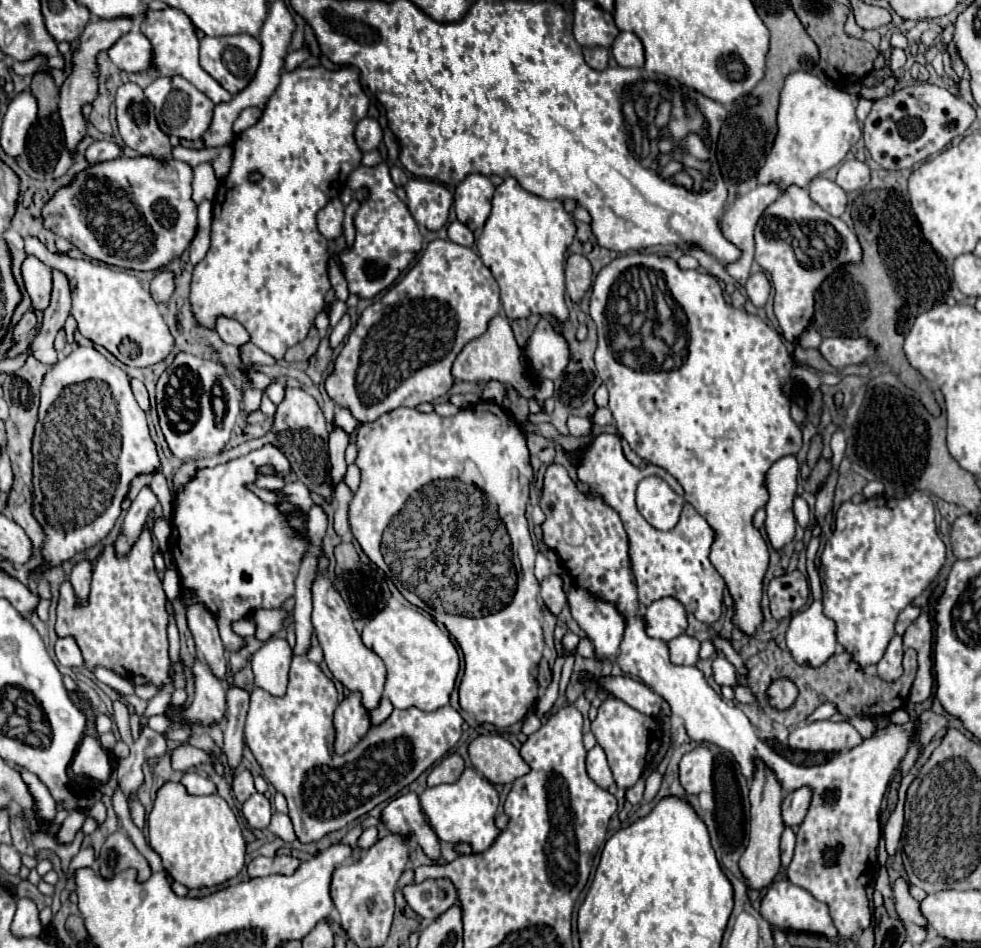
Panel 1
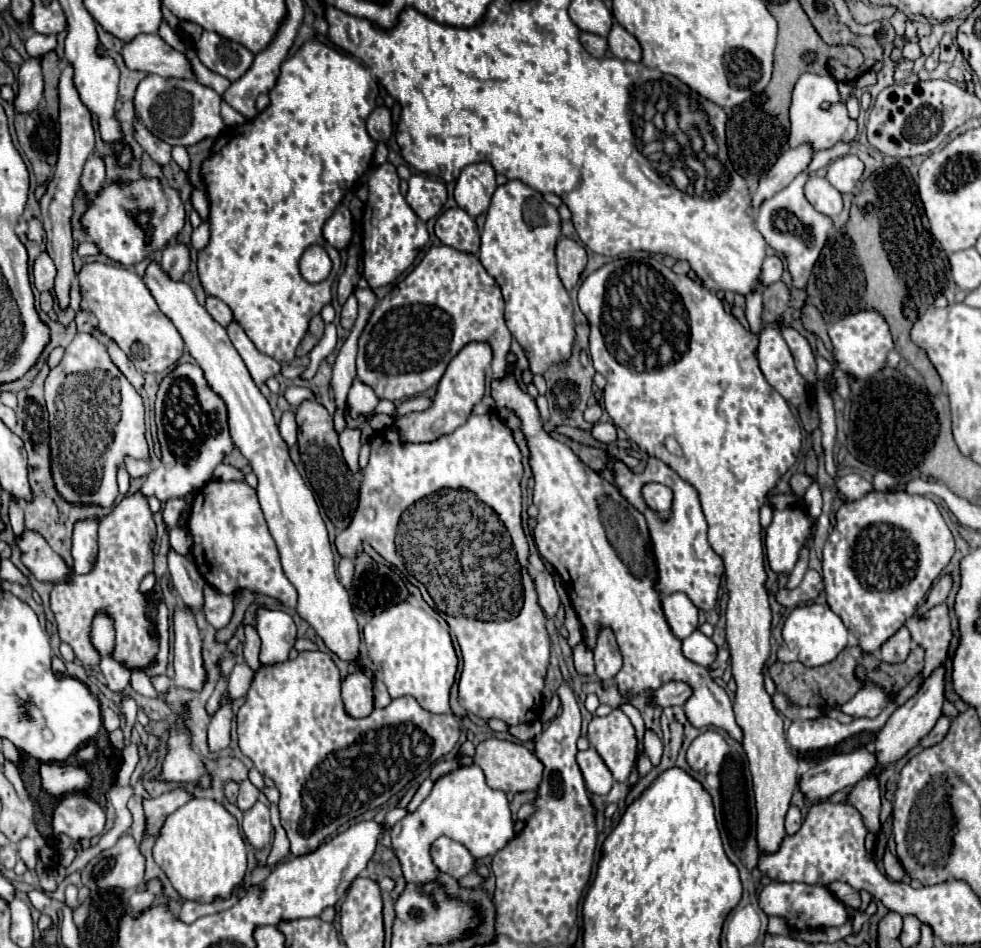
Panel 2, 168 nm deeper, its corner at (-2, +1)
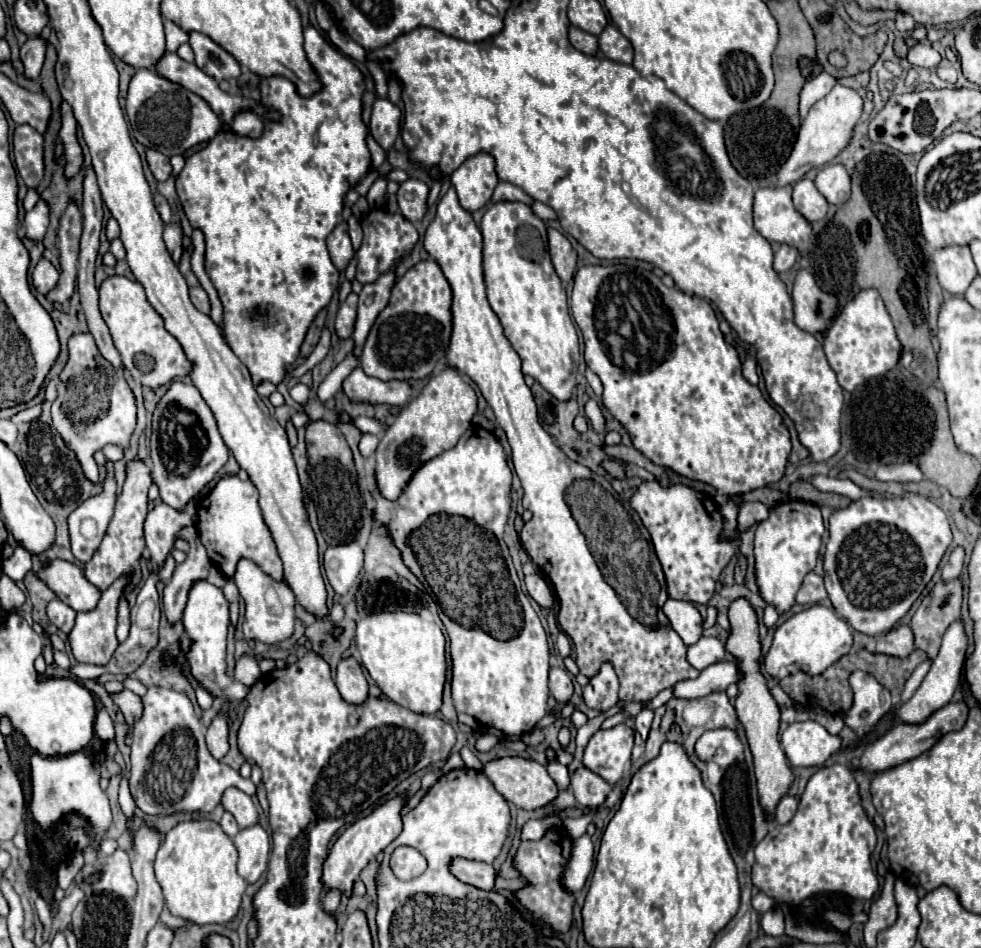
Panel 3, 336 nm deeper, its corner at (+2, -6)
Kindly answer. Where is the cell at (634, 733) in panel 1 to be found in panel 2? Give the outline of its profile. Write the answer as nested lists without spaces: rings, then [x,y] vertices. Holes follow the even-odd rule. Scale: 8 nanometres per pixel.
[[[620,709],[606,717],[594,717],[588,725],[588,741],[614,779],[626,783],[636,759],[636,733],[630,719]]]

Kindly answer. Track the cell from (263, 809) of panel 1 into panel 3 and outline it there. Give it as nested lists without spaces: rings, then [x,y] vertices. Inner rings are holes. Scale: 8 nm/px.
[[[260,824],[242,828],[234,838],[234,846],[238,848],[238,872],[244,880],[256,882],[262,878],[268,866],[270,854],[270,840],[266,830]]]

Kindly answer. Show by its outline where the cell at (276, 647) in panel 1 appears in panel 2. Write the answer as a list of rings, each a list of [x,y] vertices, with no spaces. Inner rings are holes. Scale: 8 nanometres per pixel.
[[[258,607],[256,609],[256,631],[262,639],[262,665],[274,665],[288,659],[296,639],[296,625],[286,611]]]

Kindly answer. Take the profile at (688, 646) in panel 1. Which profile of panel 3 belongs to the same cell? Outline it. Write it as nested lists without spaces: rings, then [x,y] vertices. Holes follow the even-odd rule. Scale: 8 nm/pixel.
[[[702,636],[696,644],[688,646],[686,658],[688,658],[688,662],[690,662],[696,670],[704,670],[706,666],[710,666],[710,664],[714,664],[714,662],[724,660],[724,654],[726,654],[726,650],[724,650],[724,644],[722,644],[722,642],[718,642],[716,638],[706,638],[706,636]]]

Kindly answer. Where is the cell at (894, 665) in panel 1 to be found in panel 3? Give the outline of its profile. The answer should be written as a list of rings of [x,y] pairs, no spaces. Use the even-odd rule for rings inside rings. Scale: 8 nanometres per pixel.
[[[896,626],[890,634],[876,640],[876,652],[896,658],[906,658],[914,650],[914,636],[910,626]]]

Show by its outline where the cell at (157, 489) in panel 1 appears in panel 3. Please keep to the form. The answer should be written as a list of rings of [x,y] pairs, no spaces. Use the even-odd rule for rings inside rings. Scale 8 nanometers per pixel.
[[[158,502],[146,516],[144,524],[144,538],[146,538],[146,548],[150,550],[152,562],[156,566],[164,566],[168,556],[172,554],[174,540],[182,528],[192,526],[194,518],[194,502],[186,504],[184,510],[176,510],[172,506],[166,506]]]

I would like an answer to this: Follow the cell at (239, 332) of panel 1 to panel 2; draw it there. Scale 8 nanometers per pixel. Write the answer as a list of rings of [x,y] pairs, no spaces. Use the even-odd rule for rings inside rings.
[[[208,295],[204,307],[206,307],[206,311],[208,311],[208,313],[210,313],[210,315],[220,323],[220,325],[224,325],[224,327],[234,319],[234,317],[232,317],[232,311],[228,309],[228,305],[226,305],[224,301],[220,301],[218,297]]]

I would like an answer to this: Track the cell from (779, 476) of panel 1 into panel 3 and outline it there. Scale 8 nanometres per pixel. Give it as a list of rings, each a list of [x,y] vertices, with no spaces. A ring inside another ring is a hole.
[[[788,500],[774,506],[768,520],[758,524],[754,540],[758,588],[762,598],[768,604],[776,606],[778,612],[786,612],[794,606],[794,596],[802,584],[802,578],[814,570],[822,532],[824,524],[820,508],[816,504],[800,500]]]

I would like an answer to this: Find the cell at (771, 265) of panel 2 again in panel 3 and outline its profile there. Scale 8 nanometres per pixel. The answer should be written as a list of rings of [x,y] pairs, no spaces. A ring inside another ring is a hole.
[[[780,246],[780,250],[774,254],[774,270],[778,272],[778,274],[782,274],[782,272],[786,272],[786,270],[790,270],[792,268],[792,264],[796,262],[796,258],[798,258],[798,252],[796,252],[796,248],[792,248],[792,246]]]

